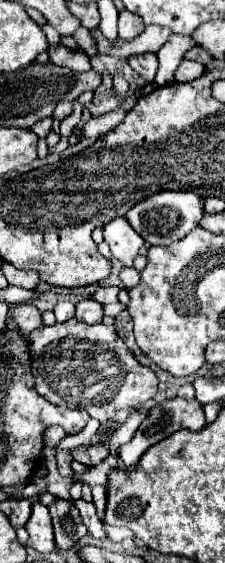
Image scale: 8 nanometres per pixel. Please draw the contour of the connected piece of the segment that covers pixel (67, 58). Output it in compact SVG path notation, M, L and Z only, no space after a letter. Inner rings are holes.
M51 45L49 47L49 57L59 67L67 67L67 69L73 69L73 71L89 71L91 69L89 57L81 49L73 51L73 49L67 49L63 45L59 45L59 47Z

